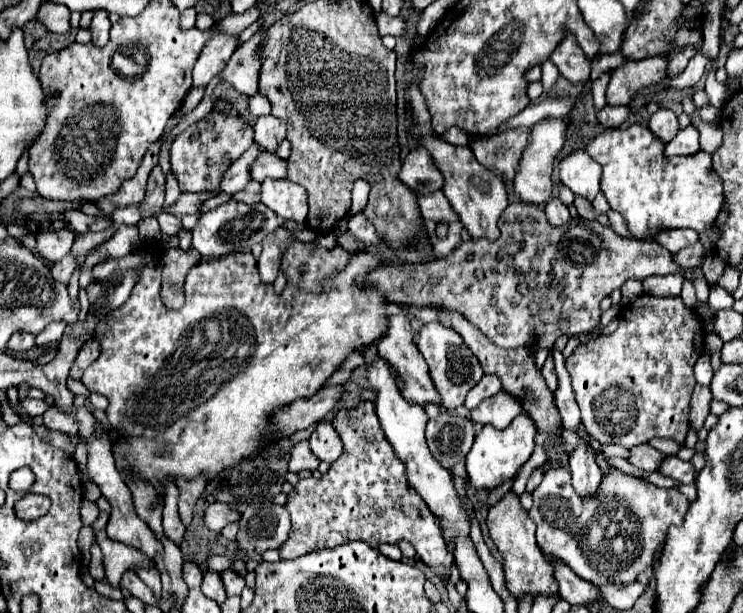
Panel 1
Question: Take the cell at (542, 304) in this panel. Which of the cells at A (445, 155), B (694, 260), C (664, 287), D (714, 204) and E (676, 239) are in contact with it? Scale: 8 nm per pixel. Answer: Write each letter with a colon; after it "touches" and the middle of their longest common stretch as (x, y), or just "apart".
A: touches (498, 227)
B: touches (675, 263)
C: touches (662, 274)
D: touches (642, 239)
E: touches (662, 246)

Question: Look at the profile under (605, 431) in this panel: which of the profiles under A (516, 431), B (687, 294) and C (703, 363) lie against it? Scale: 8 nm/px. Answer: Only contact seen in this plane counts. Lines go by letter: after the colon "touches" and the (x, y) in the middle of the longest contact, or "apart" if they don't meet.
A: apart
B: touches (684, 304)
C: touches (693, 367)

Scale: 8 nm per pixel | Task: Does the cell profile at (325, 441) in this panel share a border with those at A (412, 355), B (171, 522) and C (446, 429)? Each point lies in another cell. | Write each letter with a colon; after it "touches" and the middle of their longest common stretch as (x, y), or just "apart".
A: apart
B: apart
C: apart

